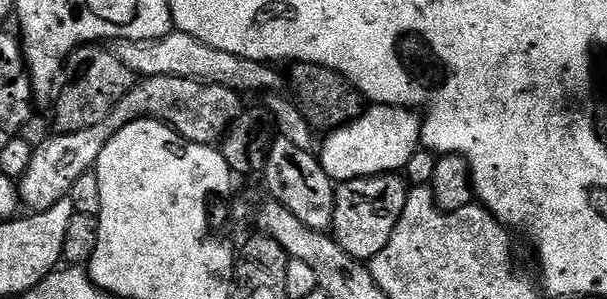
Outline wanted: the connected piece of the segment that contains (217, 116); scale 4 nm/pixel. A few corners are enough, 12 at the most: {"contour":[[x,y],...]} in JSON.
{"contour":[[141,77],[99,125],[34,146],[30,212],[72,196],[123,125],[157,119],[220,144],[242,96],[187,77]]}

